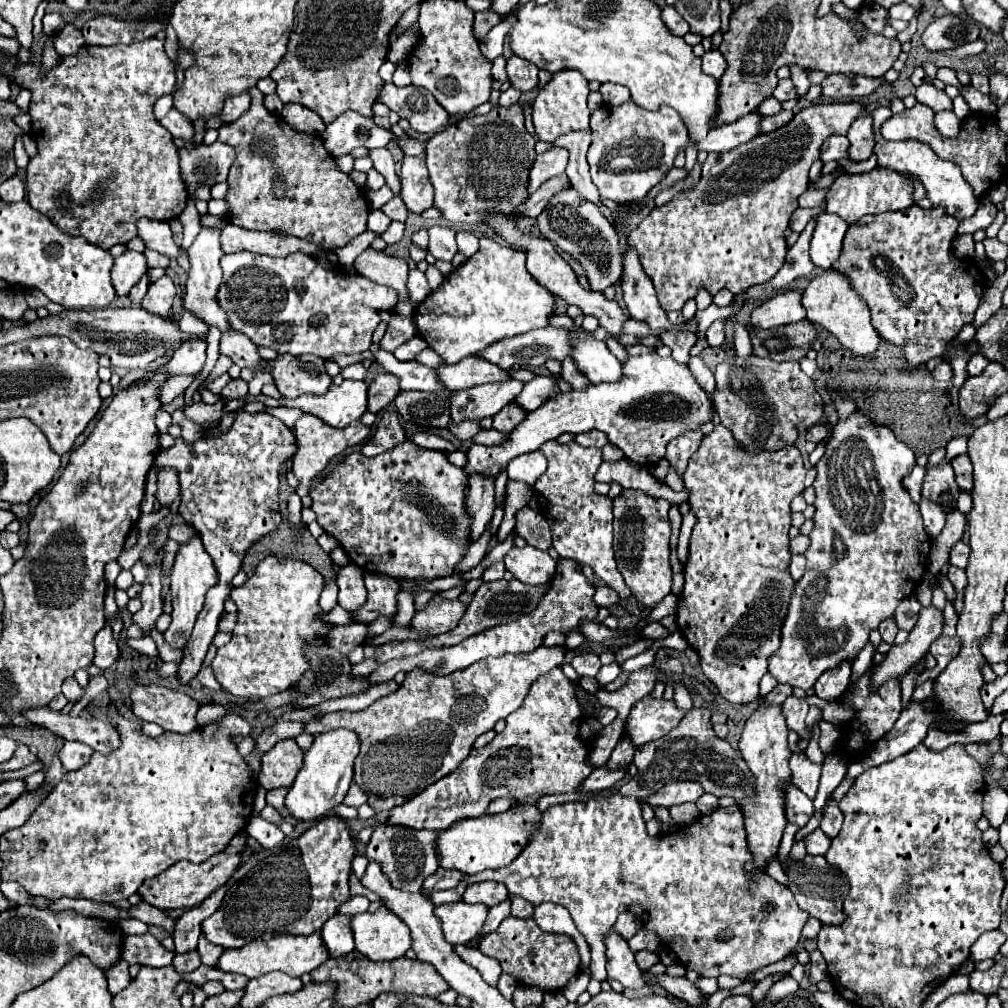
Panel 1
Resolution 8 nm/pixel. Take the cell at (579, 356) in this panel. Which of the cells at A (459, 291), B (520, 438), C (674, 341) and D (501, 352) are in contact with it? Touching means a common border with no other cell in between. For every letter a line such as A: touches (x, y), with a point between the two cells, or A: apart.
A: touches (551, 317)
B: touches (611, 381)
C: apart
D: touches (566, 333)

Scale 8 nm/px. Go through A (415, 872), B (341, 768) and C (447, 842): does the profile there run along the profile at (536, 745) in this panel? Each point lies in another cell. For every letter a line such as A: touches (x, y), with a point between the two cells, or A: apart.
A: touches (412, 827)
B: apart
C: touches (463, 820)

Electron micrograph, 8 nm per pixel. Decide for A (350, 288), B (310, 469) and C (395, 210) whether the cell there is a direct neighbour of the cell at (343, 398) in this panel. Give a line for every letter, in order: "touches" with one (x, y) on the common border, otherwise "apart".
A: apart
B: touches (330, 424)
C: apart

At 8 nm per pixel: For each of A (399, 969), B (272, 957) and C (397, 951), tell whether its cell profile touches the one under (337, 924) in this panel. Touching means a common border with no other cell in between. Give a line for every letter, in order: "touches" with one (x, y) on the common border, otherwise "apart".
A: touches (343, 955)
B: touches (324, 945)
C: touches (352, 933)

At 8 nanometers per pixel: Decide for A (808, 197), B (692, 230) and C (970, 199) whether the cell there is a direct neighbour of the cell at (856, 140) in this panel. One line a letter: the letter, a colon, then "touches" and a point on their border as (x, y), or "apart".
A: apart
B: touches (852, 122)
C: touches (874, 133)

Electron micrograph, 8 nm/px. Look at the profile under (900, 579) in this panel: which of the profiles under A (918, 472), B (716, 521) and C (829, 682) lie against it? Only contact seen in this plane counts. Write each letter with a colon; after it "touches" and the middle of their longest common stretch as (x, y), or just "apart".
A: touches (907, 488)
B: touches (781, 626)
C: touches (831, 669)

